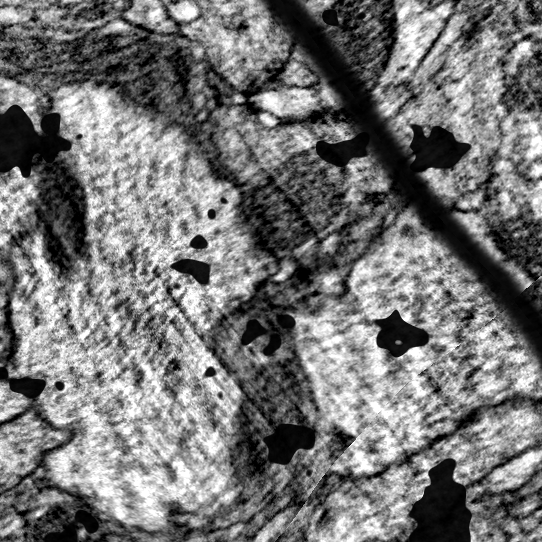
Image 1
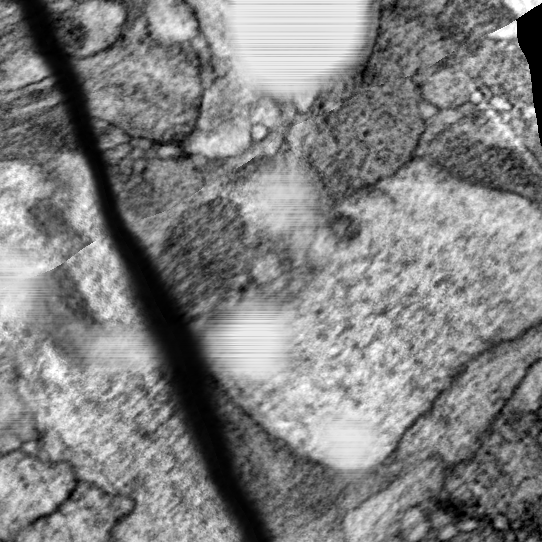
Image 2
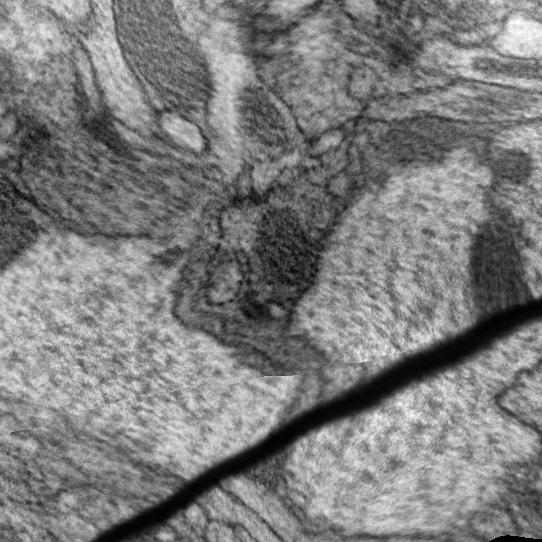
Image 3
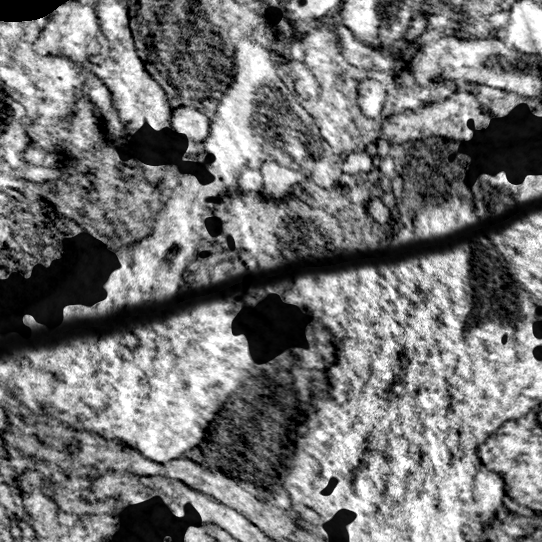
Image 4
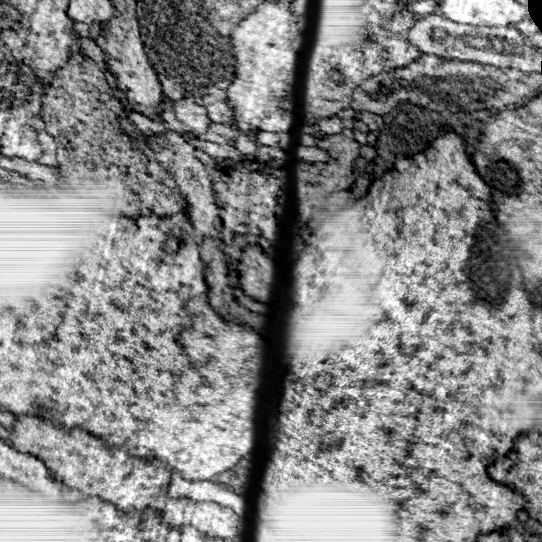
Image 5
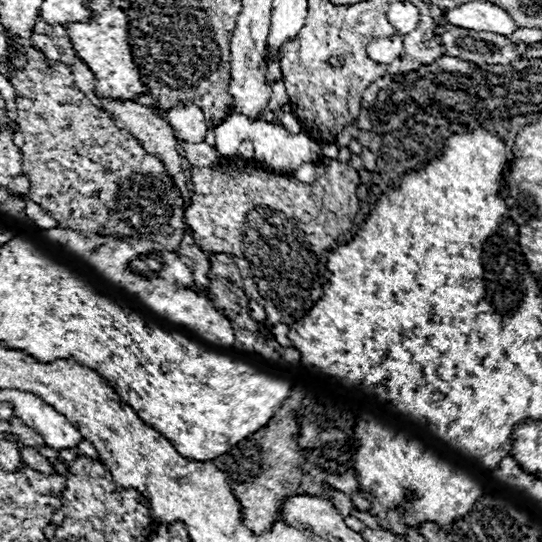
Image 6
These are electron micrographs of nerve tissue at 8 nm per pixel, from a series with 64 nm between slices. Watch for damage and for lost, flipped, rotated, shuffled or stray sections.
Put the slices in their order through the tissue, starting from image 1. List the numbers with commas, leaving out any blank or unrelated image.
1, 6, 2, 5, 3, 4

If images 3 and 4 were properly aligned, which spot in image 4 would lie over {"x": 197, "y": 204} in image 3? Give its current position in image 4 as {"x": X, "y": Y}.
{"x": 187, "y": 192}

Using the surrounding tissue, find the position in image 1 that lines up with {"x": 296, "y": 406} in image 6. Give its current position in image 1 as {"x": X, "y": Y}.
{"x": 303, "y": 414}

